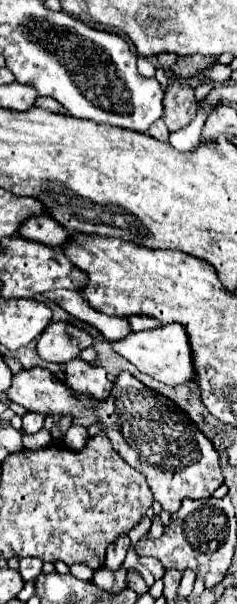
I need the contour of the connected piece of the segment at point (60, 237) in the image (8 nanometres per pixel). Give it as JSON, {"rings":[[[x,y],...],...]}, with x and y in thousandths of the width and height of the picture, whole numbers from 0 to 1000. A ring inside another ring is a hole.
{"rings":[[[203,356],[118,359],[118,366],[101,366],[101,373],[84,376],[93,376],[84,392],[110,392],[118,399],[160,399],[211,409],[262,409],[295,389],[253,369],[236,369]]]}

